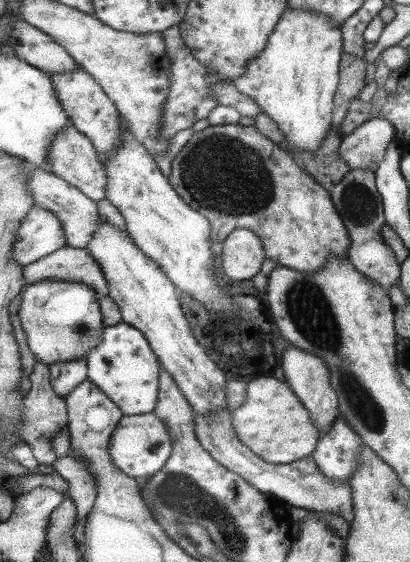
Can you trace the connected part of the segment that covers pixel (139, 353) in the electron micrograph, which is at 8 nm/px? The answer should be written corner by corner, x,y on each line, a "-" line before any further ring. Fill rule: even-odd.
121,322
106,326
103,343
89,353
88,379
95,382
127,416
153,413
158,407
162,362
142,330

